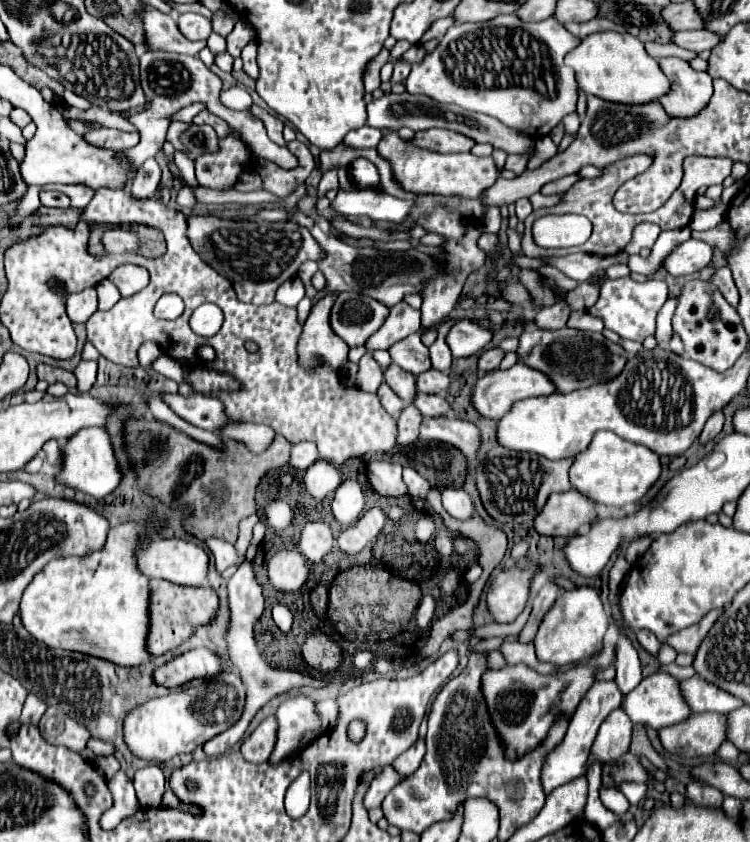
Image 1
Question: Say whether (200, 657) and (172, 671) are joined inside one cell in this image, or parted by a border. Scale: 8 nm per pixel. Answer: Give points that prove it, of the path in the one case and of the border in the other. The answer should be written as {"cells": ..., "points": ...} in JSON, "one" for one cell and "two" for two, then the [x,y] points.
{"cells":"one","points":[[187,673]]}

